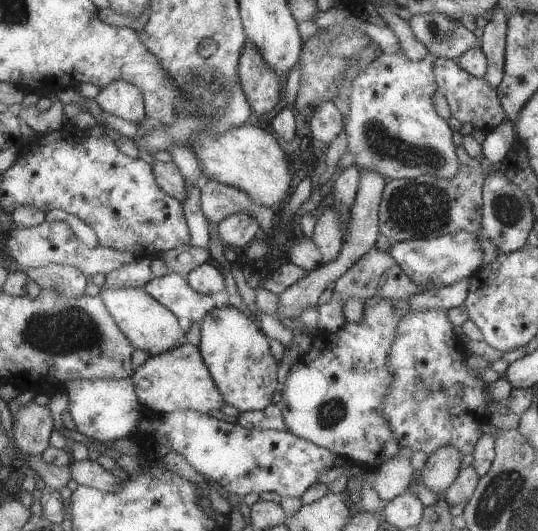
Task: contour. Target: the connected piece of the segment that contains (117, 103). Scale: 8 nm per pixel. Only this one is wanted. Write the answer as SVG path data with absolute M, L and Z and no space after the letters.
M121 79L107 83L94 98L101 111L128 121L144 122L144 98L140 90Z

